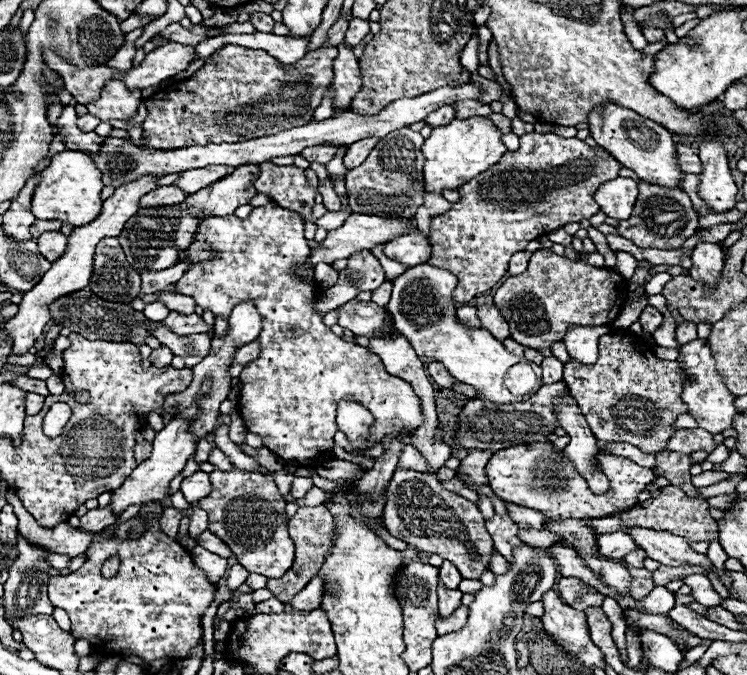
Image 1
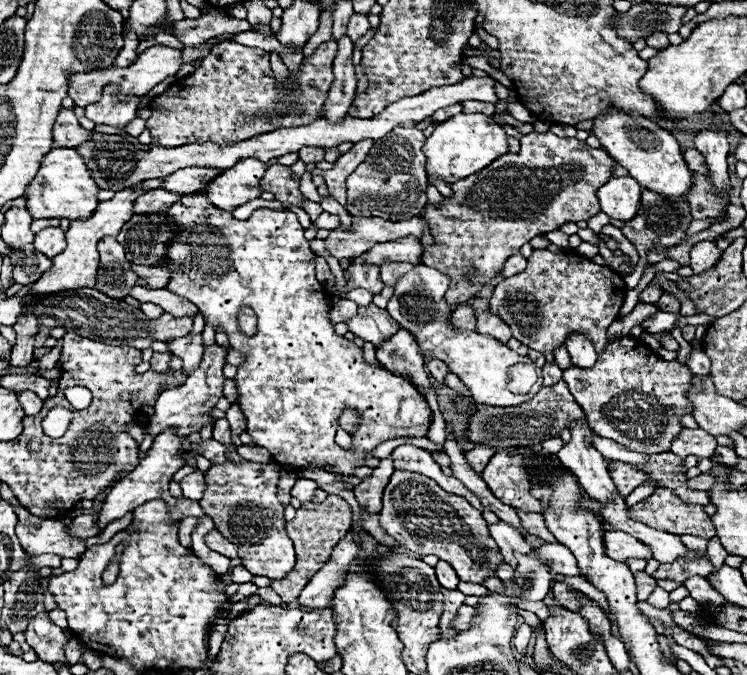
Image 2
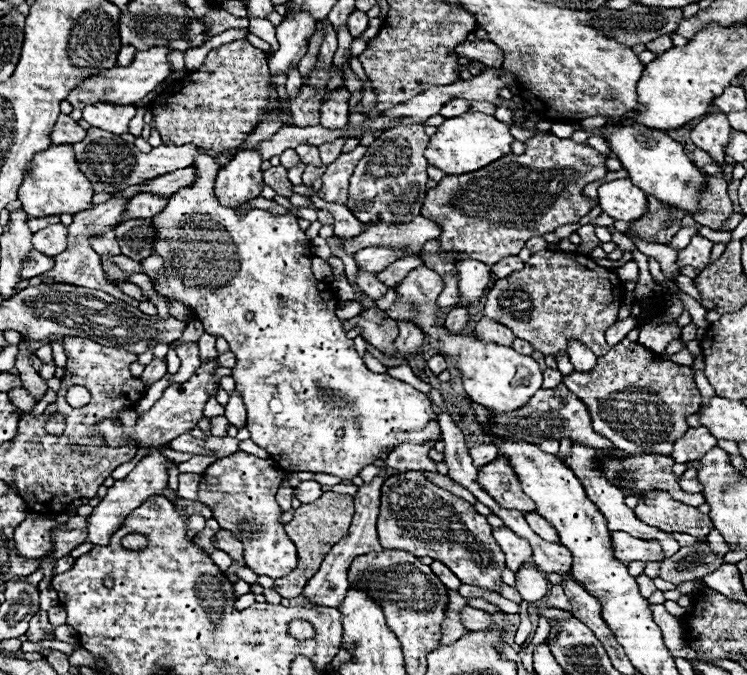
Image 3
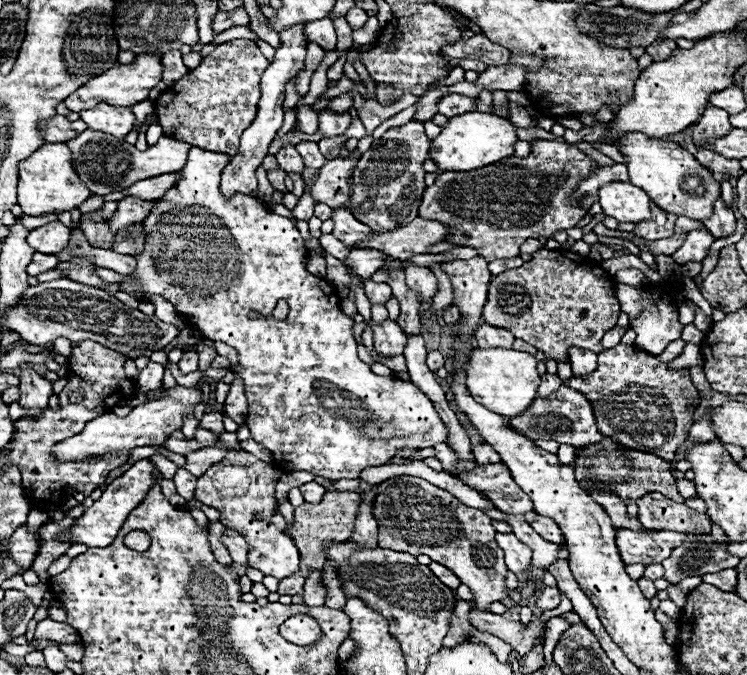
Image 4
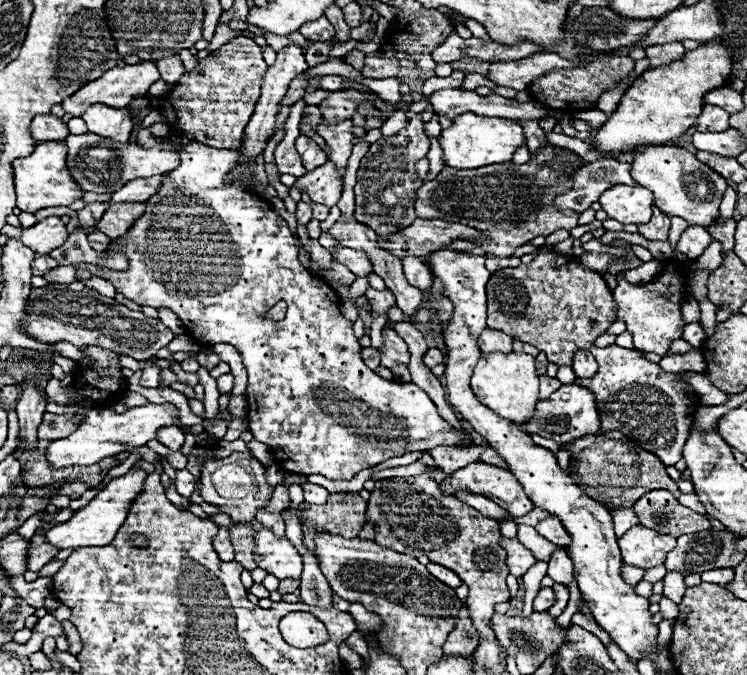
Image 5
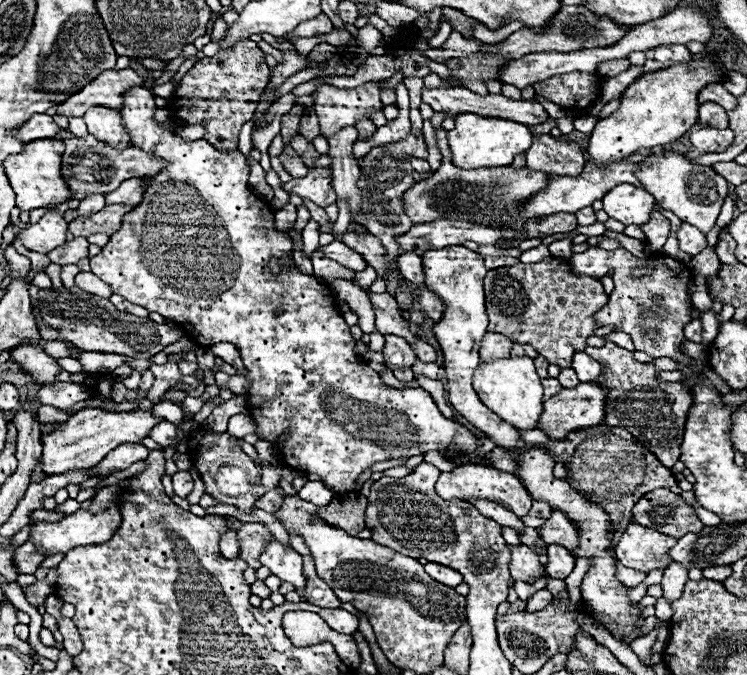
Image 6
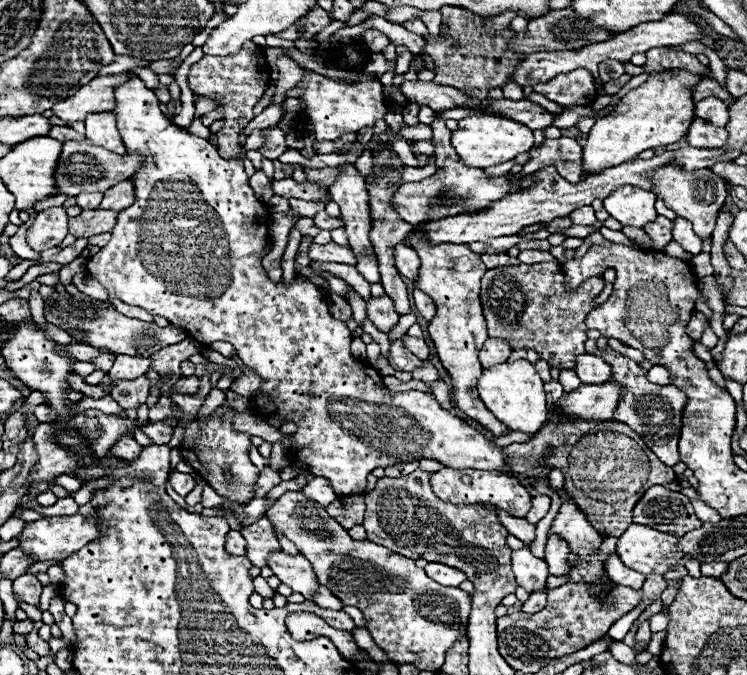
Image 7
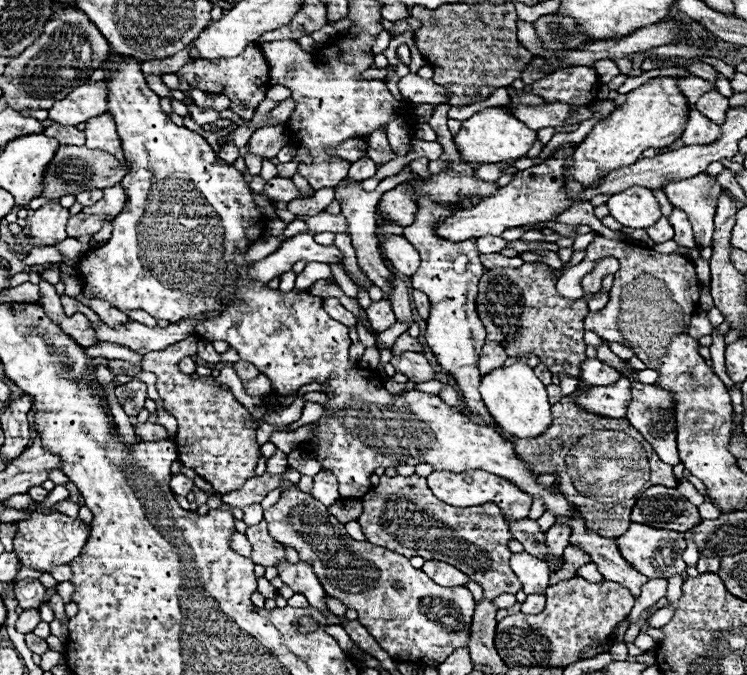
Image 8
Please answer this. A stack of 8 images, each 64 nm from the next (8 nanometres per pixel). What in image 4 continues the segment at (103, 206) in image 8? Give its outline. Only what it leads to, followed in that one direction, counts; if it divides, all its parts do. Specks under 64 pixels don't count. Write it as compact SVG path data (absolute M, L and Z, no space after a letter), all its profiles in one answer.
M160 174L154 178L146 178L146 180L138 180L132 186L128 186L124 192L128 196L140 198L140 200L156 200L158 196L166 194L166 188L174 186L178 180L178 174Z

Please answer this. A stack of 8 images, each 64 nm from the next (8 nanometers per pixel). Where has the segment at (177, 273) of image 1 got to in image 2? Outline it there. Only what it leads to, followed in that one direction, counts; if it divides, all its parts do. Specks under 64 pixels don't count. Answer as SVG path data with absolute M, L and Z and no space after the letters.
M130 264L130 268L132 268L138 276L146 278L150 290L164 288L164 286L168 284L168 278L170 278L170 270L168 270L168 268L152 268L152 266L138 266L138 264Z

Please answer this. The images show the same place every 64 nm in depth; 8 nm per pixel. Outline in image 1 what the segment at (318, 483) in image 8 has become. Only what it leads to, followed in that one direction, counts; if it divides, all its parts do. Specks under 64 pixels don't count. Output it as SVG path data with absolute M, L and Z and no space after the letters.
M296 478L296 480L292 482L290 494L292 494L294 498L304 498L310 488L314 488L314 482L312 482L310 478Z

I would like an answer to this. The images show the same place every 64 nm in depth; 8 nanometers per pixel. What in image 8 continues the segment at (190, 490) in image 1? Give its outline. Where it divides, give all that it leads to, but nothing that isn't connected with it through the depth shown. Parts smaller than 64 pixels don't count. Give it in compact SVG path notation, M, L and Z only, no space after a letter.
M174 474L170 486L172 486L172 492L174 492L174 494L178 494L178 496L186 496L186 494L192 490L194 482L192 482L190 478L186 478L184 474Z

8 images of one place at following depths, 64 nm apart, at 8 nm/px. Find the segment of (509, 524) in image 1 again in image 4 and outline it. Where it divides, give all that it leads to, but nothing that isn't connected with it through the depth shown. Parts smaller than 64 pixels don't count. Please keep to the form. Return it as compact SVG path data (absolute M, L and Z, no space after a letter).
M498 532L496 540L498 540L498 546L506 554L508 570L514 572L516 576L522 576L530 568L530 560L532 560L530 548L526 548L526 544L522 544L514 534L500 534Z

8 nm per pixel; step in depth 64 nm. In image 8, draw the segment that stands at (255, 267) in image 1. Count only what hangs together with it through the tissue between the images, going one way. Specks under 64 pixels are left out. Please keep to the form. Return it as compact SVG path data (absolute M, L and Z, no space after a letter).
M110 50L108 58L104 60L104 66L106 64L110 64L104 78L108 88L108 112L116 120L124 158L130 168L120 182L128 200L122 212L112 220L114 230L110 240L100 248L90 250L78 264L78 276L84 282L82 294L86 298L106 300L120 312L144 310L156 320L168 322L200 316L210 308L218 308L220 318L198 322L194 334L208 342L228 342L234 350L238 350L242 360L252 362L264 376L270 378L274 394L288 396L306 384L324 384L330 398L330 402L324 404L328 412L324 418L314 422L316 434L304 442L304 450L310 454L310 458L320 460L322 468L330 468L336 474L342 498L362 498L362 494L370 490L372 472L380 466L396 468L400 464L416 466L426 462L434 470L448 470L456 474L466 470L486 470L522 488L522 492L526 492L530 498L540 498L544 508L554 516L572 514L576 506L570 504L564 494L556 492L554 486L544 488L538 482L538 476L534 476L526 462L514 452L514 442L502 438L494 426L474 424L470 416L462 414L454 406L444 404L442 398L420 390L410 390L400 394L410 404L410 412L382 412L388 404L392 404L394 394L384 388L374 370L366 370L348 362L348 348L352 344L348 328L326 314L322 308L322 298L312 296L308 290L268 290L266 284L246 280L250 264L246 264L242 256L246 254L248 246L262 236L264 230L260 226L262 214L256 210L242 172L238 172L234 166L220 166L216 152L200 134L184 126L176 126L162 112L160 96L148 88L140 70L140 60Z

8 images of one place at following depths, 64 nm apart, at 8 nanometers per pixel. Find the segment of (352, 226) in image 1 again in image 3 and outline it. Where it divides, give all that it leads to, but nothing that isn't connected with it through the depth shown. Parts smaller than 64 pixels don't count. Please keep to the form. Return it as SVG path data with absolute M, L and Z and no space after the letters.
M418 216L410 224L364 224L366 232L356 236L354 240L342 240L342 246L348 254L354 254L362 248L370 246L390 246L394 250L402 250L402 254L412 256L420 254L422 246L428 240L438 240L442 234L440 226L428 218Z

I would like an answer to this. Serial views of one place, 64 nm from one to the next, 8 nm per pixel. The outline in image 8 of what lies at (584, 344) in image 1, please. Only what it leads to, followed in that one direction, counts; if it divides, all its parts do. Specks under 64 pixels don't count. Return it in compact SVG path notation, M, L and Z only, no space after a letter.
M588 358L586 364L582 364L582 380L590 386L610 386L620 380L620 372L602 364L598 358Z

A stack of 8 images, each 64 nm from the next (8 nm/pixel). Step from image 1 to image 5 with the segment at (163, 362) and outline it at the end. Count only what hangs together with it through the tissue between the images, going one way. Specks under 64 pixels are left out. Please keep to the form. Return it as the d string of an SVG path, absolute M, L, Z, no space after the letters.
M148 366L148 368L144 368L140 384L142 384L144 388L156 388L158 382L160 382L160 368L158 368L158 366Z

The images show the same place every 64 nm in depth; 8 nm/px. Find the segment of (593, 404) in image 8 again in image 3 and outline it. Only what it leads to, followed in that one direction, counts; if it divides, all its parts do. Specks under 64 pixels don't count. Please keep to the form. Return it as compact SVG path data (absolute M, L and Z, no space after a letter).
M564 384L552 388L552 390L538 390L530 402L510 414L494 414L494 424L496 428L492 428L492 434L502 436L502 438L510 438L510 440L522 440L522 442L530 442L530 444L540 444L542 440L562 440L562 438L570 438L574 444L584 444L590 448L598 448L610 454L618 454L618 456L626 456L622 450L616 450L614 444L610 440L606 440L604 436L596 434L592 428L592 418L588 414L586 404L576 398Z

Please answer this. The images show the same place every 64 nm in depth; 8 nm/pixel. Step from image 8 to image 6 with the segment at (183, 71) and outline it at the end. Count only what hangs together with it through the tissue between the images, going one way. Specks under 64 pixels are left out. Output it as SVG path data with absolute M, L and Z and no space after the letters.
M242 40L230 52L198 60L182 78L180 88L172 96L174 116L184 124L202 124L206 128L204 140L214 144L220 152L238 150L238 134L242 124L252 120L262 90L268 84L268 66L264 52L252 40Z

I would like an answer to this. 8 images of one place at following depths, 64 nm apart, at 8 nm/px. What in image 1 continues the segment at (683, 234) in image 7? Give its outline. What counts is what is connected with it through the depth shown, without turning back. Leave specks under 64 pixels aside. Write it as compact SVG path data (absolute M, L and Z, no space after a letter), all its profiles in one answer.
M700 242L692 250L690 276L712 286L714 280L718 280L718 272L722 272L722 264L724 264L724 250L720 248L720 244Z

